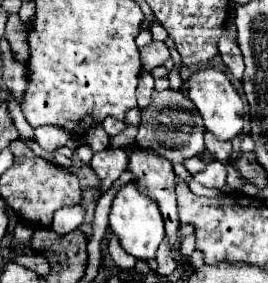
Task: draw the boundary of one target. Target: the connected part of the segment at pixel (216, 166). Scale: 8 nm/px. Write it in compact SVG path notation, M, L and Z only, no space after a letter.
M214 160L207 164L202 172L191 174L193 180L208 188L221 188L226 183L227 171L220 161Z

